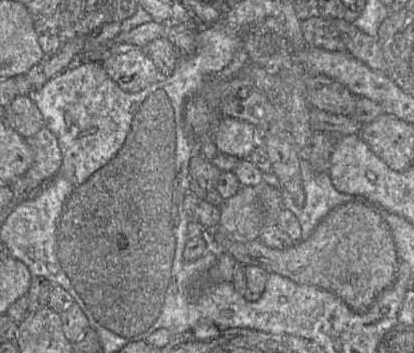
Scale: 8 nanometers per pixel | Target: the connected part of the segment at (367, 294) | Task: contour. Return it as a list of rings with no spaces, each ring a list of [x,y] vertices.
[[[347,202],[335,207],[307,239],[283,250],[267,247],[259,239],[247,241],[218,225],[208,229],[212,235],[211,249],[217,250],[217,257],[227,252],[244,266],[259,266],[297,284],[331,292],[358,314],[367,312],[376,297],[396,279],[397,254],[390,228],[375,208],[363,202]]]

